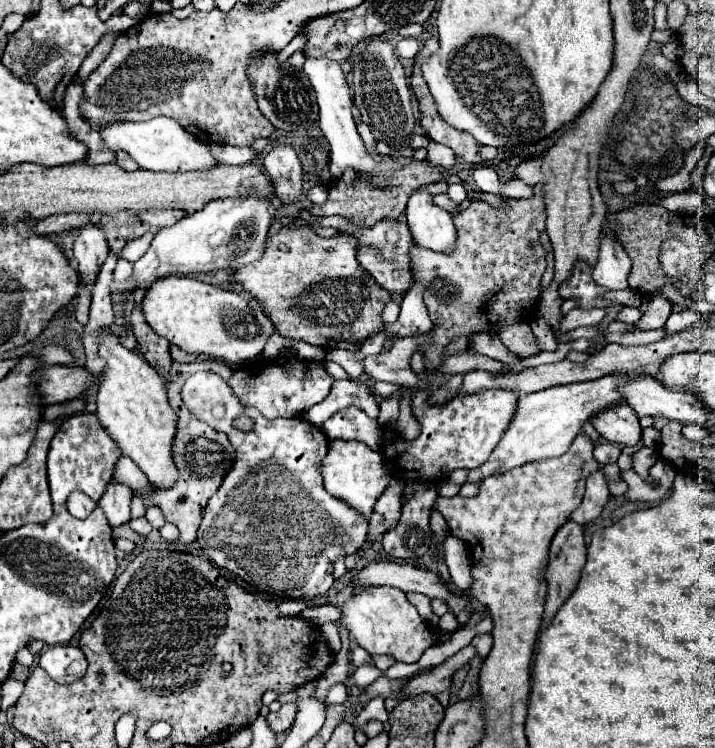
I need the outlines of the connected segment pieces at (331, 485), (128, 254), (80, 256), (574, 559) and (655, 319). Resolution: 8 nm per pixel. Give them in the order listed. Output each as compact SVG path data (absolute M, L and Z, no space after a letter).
M330 444L330 450L322 462L322 476L328 494L346 502L366 520L370 520L376 500L380 498L380 492L384 492L384 484L390 480L384 458L364 448L364 444Z
M149 231L143 236L128 242L122 249L121 257L130 262L140 259L150 247L154 234Z
M86 222L82 228L78 228L78 236L74 240L74 258L84 282L90 282L100 272L106 254L108 242L104 238L104 232L96 224Z
M568 520L552 538L550 546L550 566L548 566L548 598L544 610L542 630L546 628L548 620L556 614L564 598L572 594L576 588L580 570L586 564L586 542L584 530L580 524Z
M650 296L644 300L640 310L642 310L642 318L636 324L636 328L638 330L656 330L656 328L662 328L666 324L668 316L672 314L672 302L664 296Z

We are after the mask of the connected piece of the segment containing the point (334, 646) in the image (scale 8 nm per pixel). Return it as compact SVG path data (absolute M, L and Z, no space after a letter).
M388 586L364 588L360 594L352 594L342 606L340 620L324 622L320 634L326 640L332 654L340 652L340 626L346 628L350 640L360 644L370 654L390 654L400 662L418 662L422 652L432 646L432 634L426 622L420 618L416 606L412 606L402 590Z

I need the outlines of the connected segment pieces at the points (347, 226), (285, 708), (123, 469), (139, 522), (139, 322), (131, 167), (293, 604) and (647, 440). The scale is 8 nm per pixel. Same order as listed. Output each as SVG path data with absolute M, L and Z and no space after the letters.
M316 216L316 224L322 228L332 226L338 232L354 234L354 238L358 242L356 258L376 278L376 282L382 288L386 288L388 292L406 292L408 290L408 286L412 284L412 274L408 268L408 248L412 246L412 236L410 236L404 220L384 218L384 220L376 222L372 228L366 228L346 216Z
M296 700L294 702L288 702L288 704L282 704L282 708L278 712L270 712L268 714L268 722L270 726L276 730L276 732L286 732L292 728L294 720L296 720L296 714L298 714L298 704Z
M120 456L118 462L116 462L116 466L114 466L114 480L124 482L132 490L142 490L142 488L148 486L146 474L126 456Z
M142 516L142 518L134 518L134 520L130 520L130 528L132 528L134 532L138 532L140 536L148 536L150 530L152 530L150 522L148 522L144 516Z
M140 302L134 306L132 314L130 314L130 324L132 324L132 332L138 340L138 346L140 346L140 352L142 356L146 358L146 362L156 368L156 372L162 376L162 378L168 378L168 368L172 364L172 358L170 358L170 352L168 352L168 346L170 342L162 336L158 336L150 326L148 322L144 320L144 312L140 308Z
M117 150L116 152L116 164L128 171L134 171L139 169L138 164L122 150Z
M320 598L320 600L312 600L312 602L284 600L284 602L278 606L278 610L280 610L280 614L284 614L284 616L294 616L294 614L298 614L300 610L304 610L304 608L308 608L308 606L320 606L320 604L326 604L326 600L324 600L324 598Z
M644 428L642 432L642 440L644 440L644 446L648 448L656 448L658 442L660 442L660 432L656 428Z

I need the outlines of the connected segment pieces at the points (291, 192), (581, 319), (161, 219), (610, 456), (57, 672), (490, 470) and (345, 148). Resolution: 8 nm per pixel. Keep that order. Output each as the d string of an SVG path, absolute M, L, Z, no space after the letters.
M282 142L276 144L264 156L264 168L270 174L270 180L276 188L276 194L280 196L282 204L290 204L294 200L298 200L304 174L302 174L302 166L300 166L294 146L282 144Z
M574 308L574 310L570 310L566 316L564 316L564 320L560 320L562 324L558 326L558 332L562 330L562 332L568 332L568 330L574 330L574 328L578 328L578 326L594 326L594 324L598 324L602 318L604 318L604 310L600 310L600 308L594 308L594 310L582 310L582 308Z
M152 208L152 210L144 210L138 212L138 218L146 224L150 224L154 230L164 228L164 226L172 226L176 224L180 218L184 218L186 212L184 210L168 210L168 208Z
M606 442L606 444L598 444L594 448L594 458L598 460L600 466L606 466L606 464L614 464L620 456L620 446L618 444L612 444L612 442Z
M70 644L50 646L42 652L40 666L54 682L70 684L82 680L82 676L86 674L86 656L80 648Z
M610 374L592 382L576 382L566 386L552 386L532 394L520 394L512 420L504 430L498 446L482 466L468 470L466 482L482 482L488 476L520 468L528 462L540 462L546 458L562 456L576 438L576 434L582 432L582 424L588 422L590 416L594 416L596 412L600 412L600 408L606 408L608 404L622 402L620 392L616 392L616 384L624 380L628 378Z
M316 58L316 60L306 60L302 70L310 78L310 84L316 92L316 100L320 106L320 130L330 144L330 176L334 180L340 180L342 172L346 168L352 168L362 180L374 186L388 188L388 176L382 172L380 162L376 162L374 156L368 154L360 134L356 132L356 124L352 120L352 92L340 64L328 58Z

